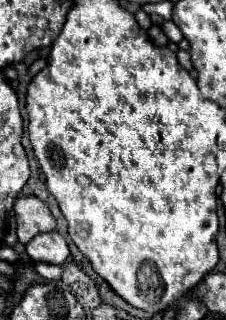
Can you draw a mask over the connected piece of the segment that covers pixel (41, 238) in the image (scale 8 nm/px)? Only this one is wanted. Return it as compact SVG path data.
M58 231L36 235L26 245L26 251L36 263L42 261L42 263L52 263L52 265L64 265L68 255L70 255L68 243Z

